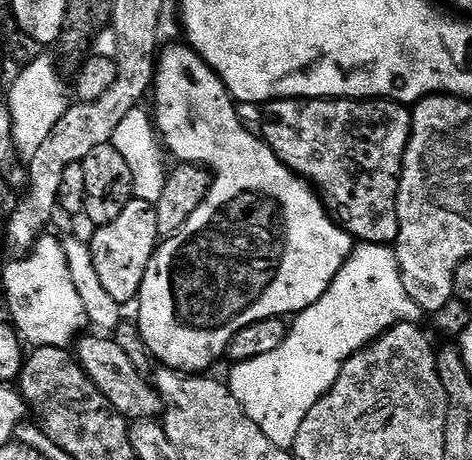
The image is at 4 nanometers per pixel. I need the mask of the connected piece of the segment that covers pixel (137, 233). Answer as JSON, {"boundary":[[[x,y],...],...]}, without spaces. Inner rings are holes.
{"boundary":[[[133,198],[128,205],[124,205],[116,221],[97,228],[93,233],[95,235],[89,236],[88,242],[92,261],[95,262],[104,288],[112,293],[112,297],[121,305],[133,304],[140,293],[144,273],[148,273],[148,265],[160,246],[154,204]]]}

